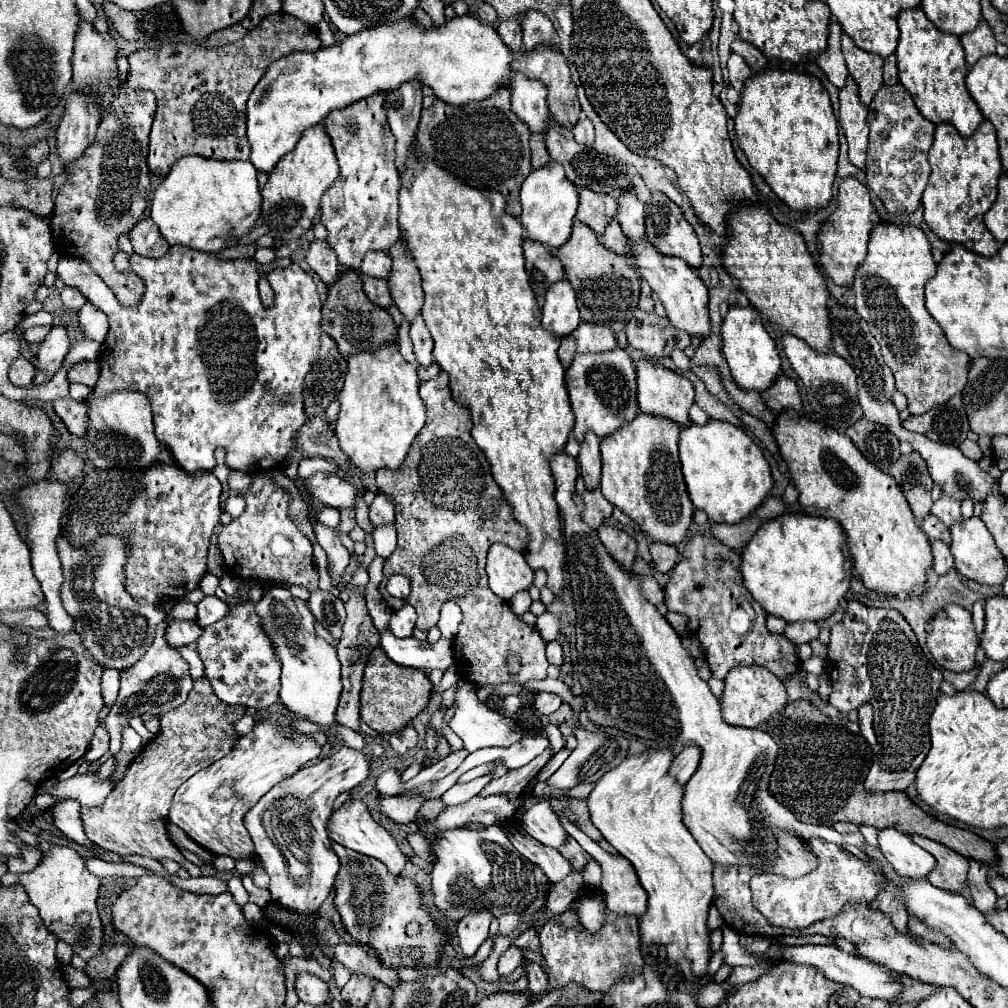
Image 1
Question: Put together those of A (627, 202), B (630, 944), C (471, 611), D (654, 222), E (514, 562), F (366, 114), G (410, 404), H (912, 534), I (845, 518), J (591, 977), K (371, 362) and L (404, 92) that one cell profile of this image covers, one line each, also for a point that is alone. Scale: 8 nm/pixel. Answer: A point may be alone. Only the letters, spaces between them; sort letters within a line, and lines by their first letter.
A
B J
C
D
E
F
G K
H I
L

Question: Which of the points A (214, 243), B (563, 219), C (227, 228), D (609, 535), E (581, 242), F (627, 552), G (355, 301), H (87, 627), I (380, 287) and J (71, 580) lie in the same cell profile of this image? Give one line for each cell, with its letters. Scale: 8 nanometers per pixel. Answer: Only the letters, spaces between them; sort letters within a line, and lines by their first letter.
A C
B
D F
E
G
H J
I

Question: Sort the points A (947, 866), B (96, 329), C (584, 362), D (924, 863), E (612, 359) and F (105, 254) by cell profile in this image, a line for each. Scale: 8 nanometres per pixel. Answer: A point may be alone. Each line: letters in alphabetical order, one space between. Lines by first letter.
A
B
C E
D
F

